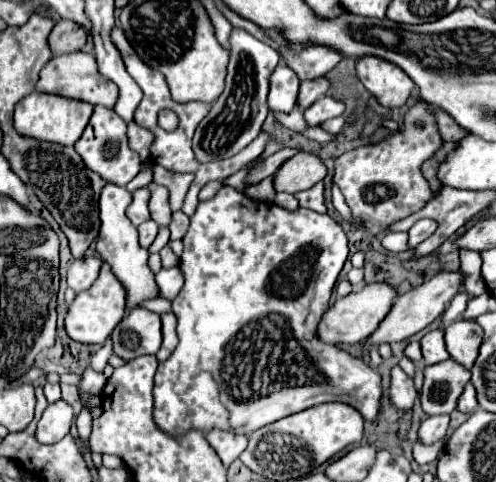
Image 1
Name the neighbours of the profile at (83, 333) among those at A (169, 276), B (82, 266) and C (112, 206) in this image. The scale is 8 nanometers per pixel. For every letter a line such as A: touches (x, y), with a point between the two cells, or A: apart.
A: apart
B: touches (93, 281)
C: touches (120, 281)

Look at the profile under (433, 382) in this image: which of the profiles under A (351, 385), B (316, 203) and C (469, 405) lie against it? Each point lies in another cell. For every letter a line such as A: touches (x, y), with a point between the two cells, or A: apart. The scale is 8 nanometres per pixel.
A: apart
B: apart
C: touches (461, 394)

